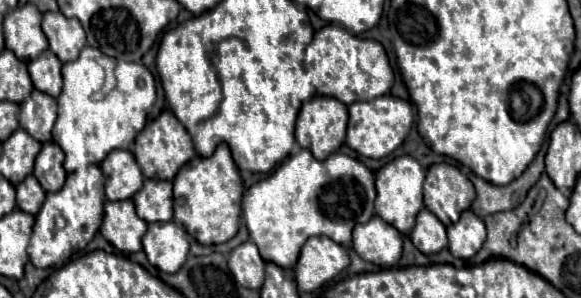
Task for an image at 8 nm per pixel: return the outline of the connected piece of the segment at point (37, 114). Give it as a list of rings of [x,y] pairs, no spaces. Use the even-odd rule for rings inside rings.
[[[33,90],[31,96],[23,100],[19,106],[19,126],[41,144],[49,142],[57,118],[57,100],[53,96],[47,96],[45,92]]]

